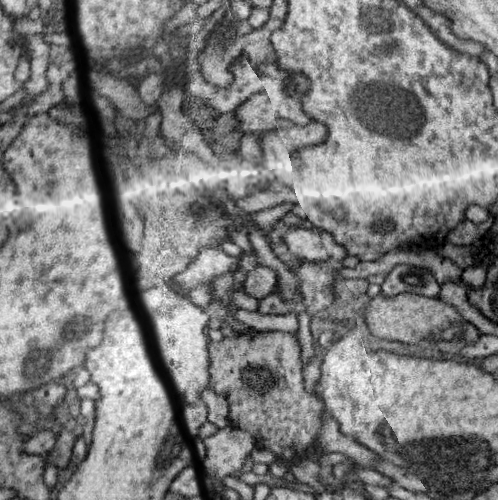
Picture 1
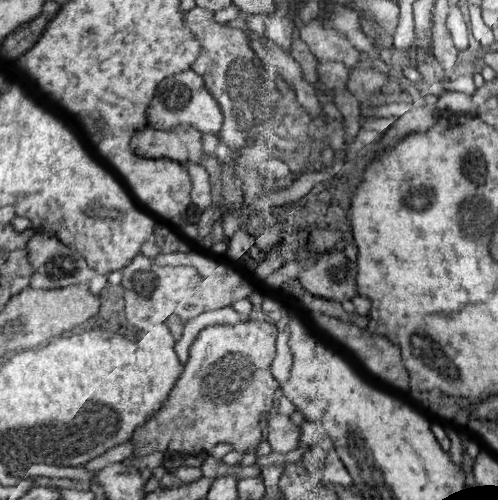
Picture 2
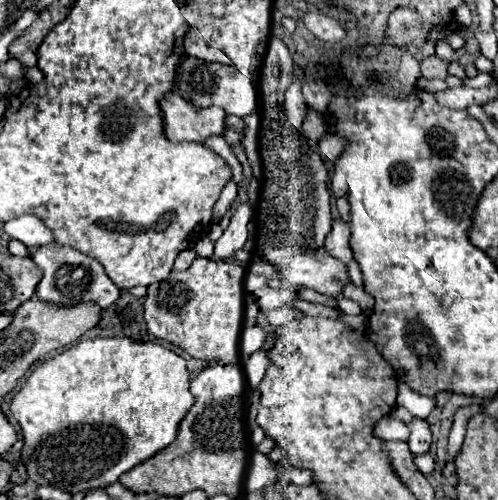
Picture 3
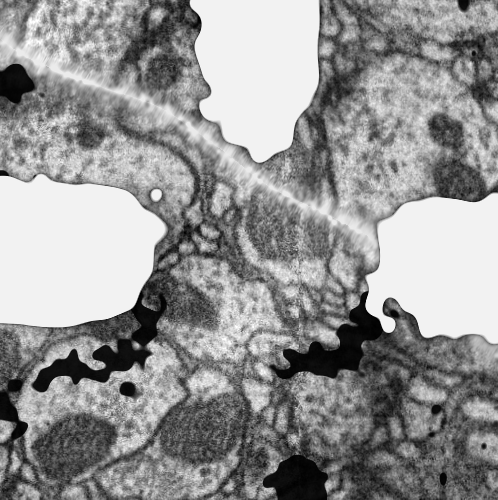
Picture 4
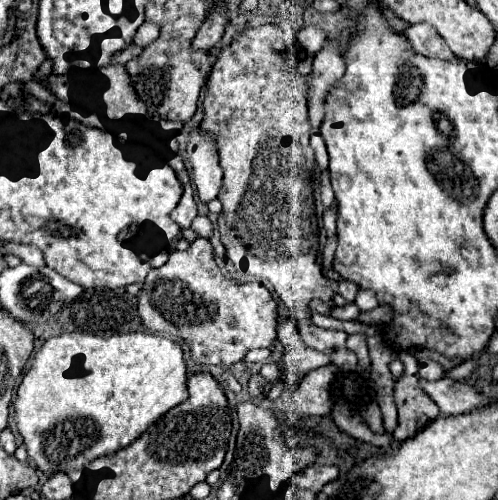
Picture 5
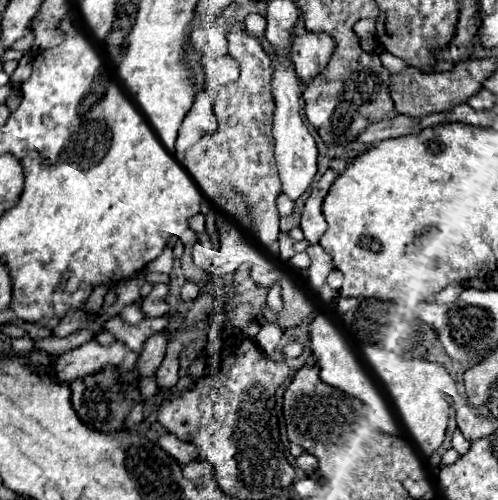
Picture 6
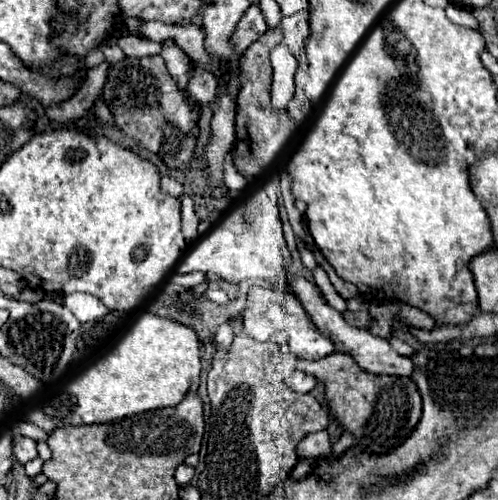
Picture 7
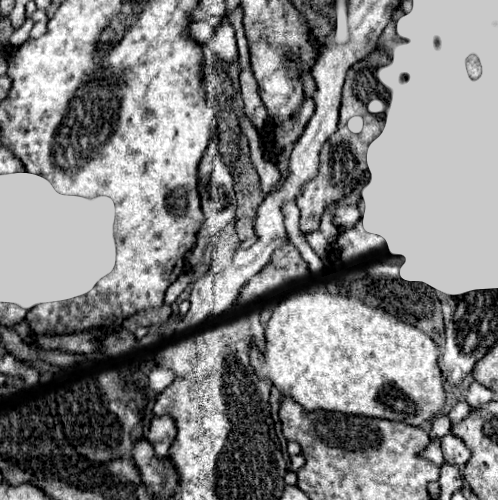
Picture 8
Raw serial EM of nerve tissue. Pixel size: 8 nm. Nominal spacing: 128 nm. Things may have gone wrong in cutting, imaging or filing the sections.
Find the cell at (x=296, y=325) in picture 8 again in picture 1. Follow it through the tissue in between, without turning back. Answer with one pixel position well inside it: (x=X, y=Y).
(x=442, y=431)

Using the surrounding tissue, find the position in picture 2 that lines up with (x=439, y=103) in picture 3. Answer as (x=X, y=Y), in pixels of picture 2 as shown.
(x=464, y=109)

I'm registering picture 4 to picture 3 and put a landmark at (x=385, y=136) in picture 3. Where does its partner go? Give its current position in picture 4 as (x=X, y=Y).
(x=399, y=140)

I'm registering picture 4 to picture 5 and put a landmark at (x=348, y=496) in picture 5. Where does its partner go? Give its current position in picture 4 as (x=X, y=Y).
(x=355, y=499)

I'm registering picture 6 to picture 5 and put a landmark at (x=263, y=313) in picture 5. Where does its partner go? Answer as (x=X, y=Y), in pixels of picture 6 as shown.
(x=246, y=287)

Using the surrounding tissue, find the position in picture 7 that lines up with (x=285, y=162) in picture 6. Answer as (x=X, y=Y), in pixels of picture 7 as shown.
(x=226, y=166)

